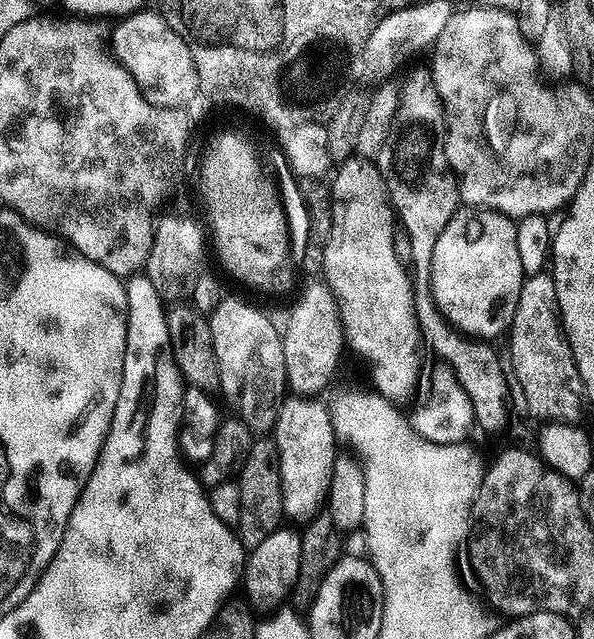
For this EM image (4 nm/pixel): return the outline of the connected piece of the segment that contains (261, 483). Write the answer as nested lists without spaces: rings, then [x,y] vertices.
[[[255,438],[242,470],[236,476],[236,482],[240,489],[240,521],[236,528],[236,534],[241,539],[242,546],[251,549],[260,545],[264,541],[264,537],[271,535],[284,523],[280,453],[276,449],[273,438]]]

